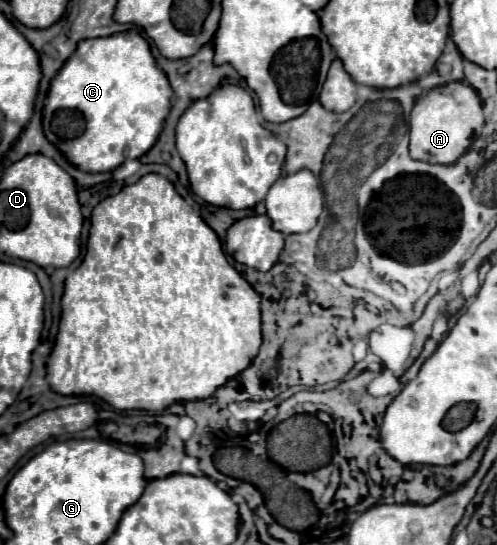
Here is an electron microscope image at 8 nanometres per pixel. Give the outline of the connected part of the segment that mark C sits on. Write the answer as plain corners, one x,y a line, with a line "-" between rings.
123,31
113,37
79,41
77,51
51,81
43,109
45,137
67,157
71,165
87,173
113,171
127,159
139,159
157,141
171,109
173,89
149,51
149,43
137,31

